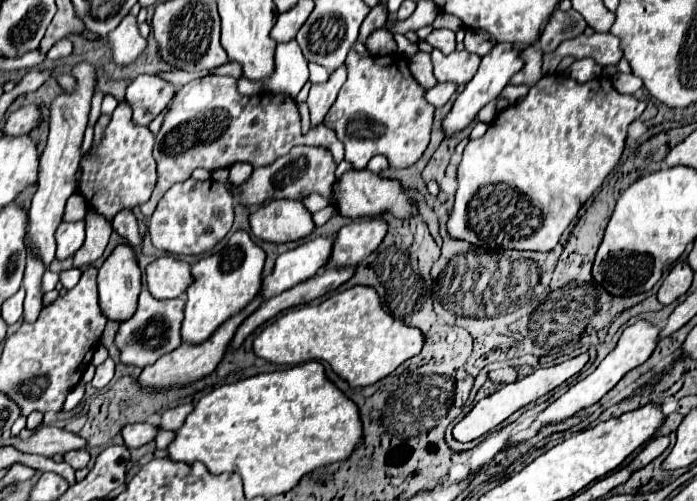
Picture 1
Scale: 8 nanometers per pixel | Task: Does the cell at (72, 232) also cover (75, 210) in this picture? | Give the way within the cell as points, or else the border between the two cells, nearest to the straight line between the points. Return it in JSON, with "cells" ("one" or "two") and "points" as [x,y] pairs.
{"cells":"two","points":[[63,222],[85,220]]}

